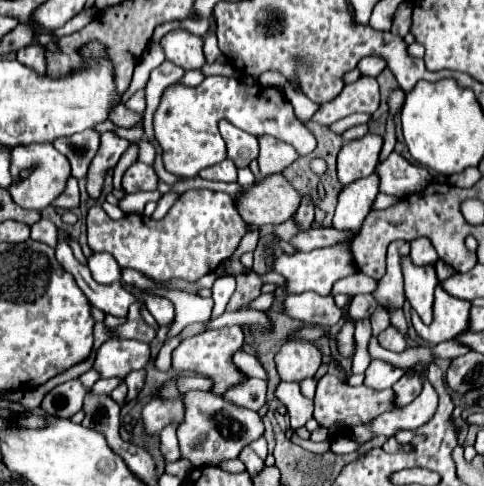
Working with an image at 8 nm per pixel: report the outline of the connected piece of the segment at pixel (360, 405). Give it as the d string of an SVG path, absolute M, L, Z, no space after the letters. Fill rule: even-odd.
M325 374L317 382L317 392L315 392L315 414L313 418L319 422L323 428L337 428L337 436L349 436L349 430L355 426L365 426L379 414L385 414L395 408L395 392L391 388L387 390L369 390L367 386L347 386L343 380L339 380L333 374Z

